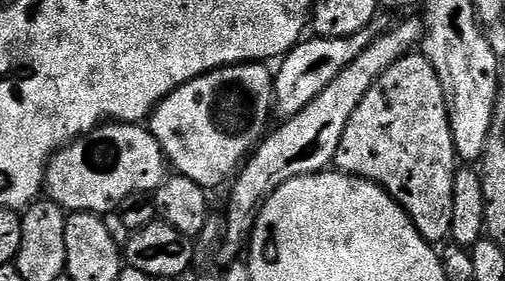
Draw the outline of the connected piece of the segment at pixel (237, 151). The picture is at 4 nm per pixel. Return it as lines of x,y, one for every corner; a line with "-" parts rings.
266,62
234,63
232,67
218,67
216,71
205,73
181,85
172,95
156,105
149,116
149,130
153,137
157,137
170,166
178,174
197,181
197,185
214,189
221,186
227,178
230,180
240,170
241,164
263,142
272,126
275,76
272,68
267,67
270,66

